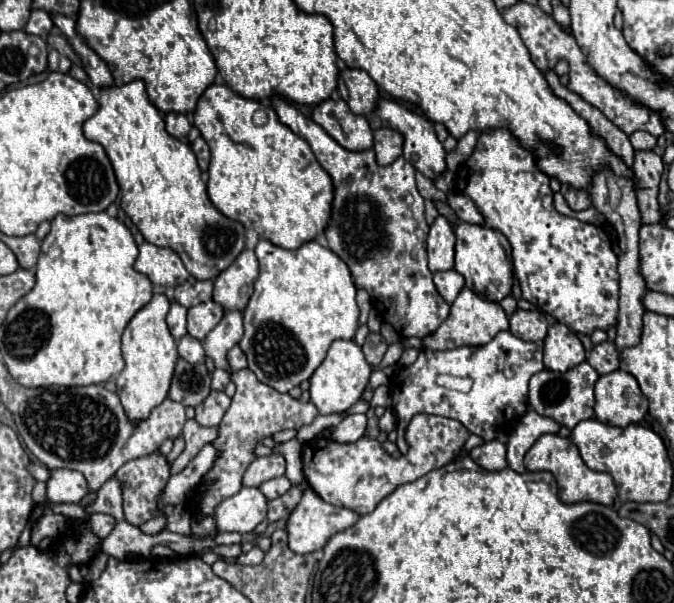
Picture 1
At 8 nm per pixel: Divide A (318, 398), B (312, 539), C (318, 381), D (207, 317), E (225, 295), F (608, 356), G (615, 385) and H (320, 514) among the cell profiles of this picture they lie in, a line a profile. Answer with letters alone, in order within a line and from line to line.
A C
B H
D
E
F
G

